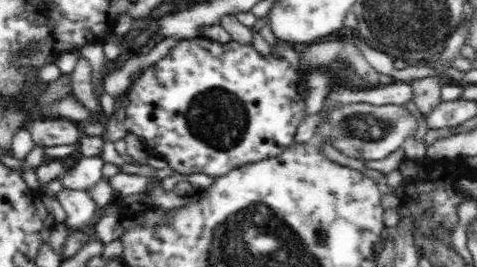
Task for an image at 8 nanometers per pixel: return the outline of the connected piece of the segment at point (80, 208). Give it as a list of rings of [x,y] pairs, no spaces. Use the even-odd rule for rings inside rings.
[[[64,188],[56,196],[66,211],[68,219],[64,224],[70,230],[82,230],[84,225],[90,224],[97,207],[89,191]]]

